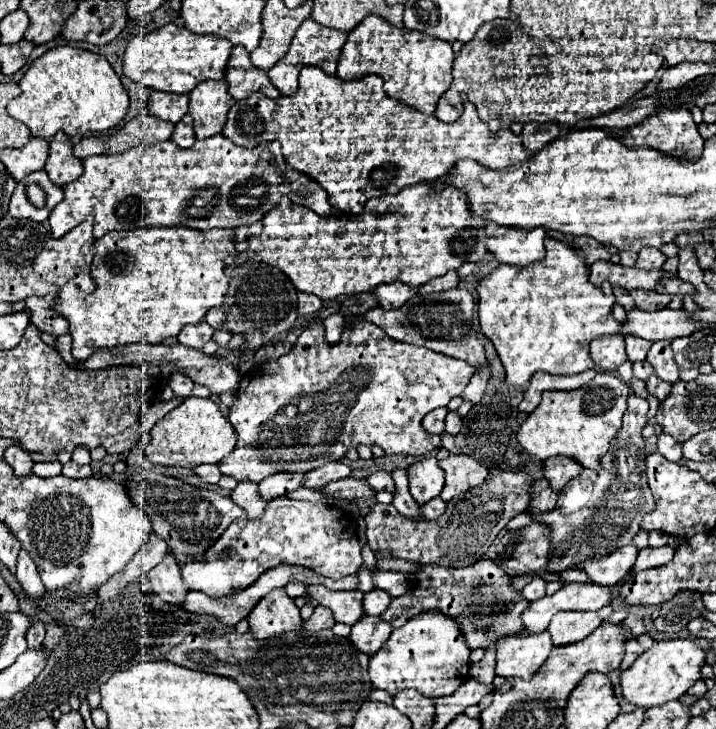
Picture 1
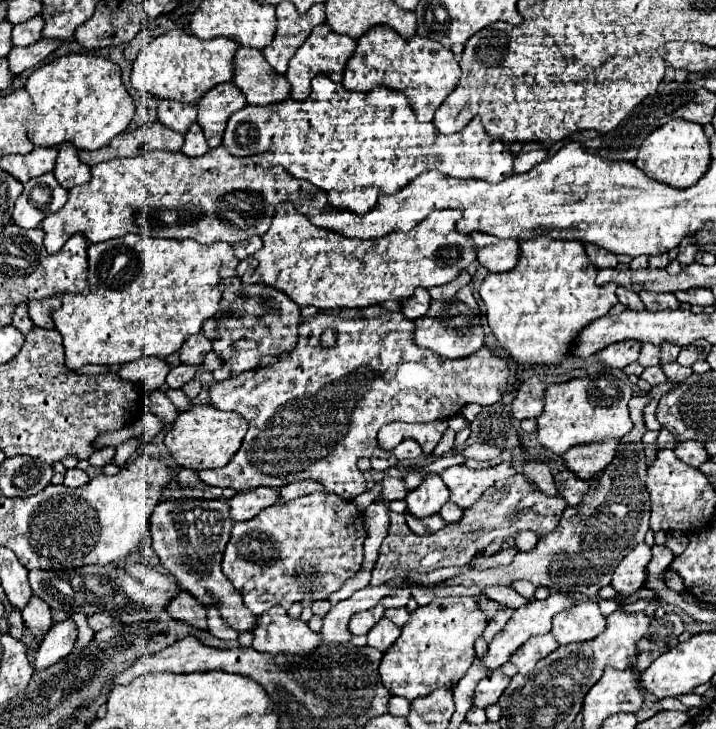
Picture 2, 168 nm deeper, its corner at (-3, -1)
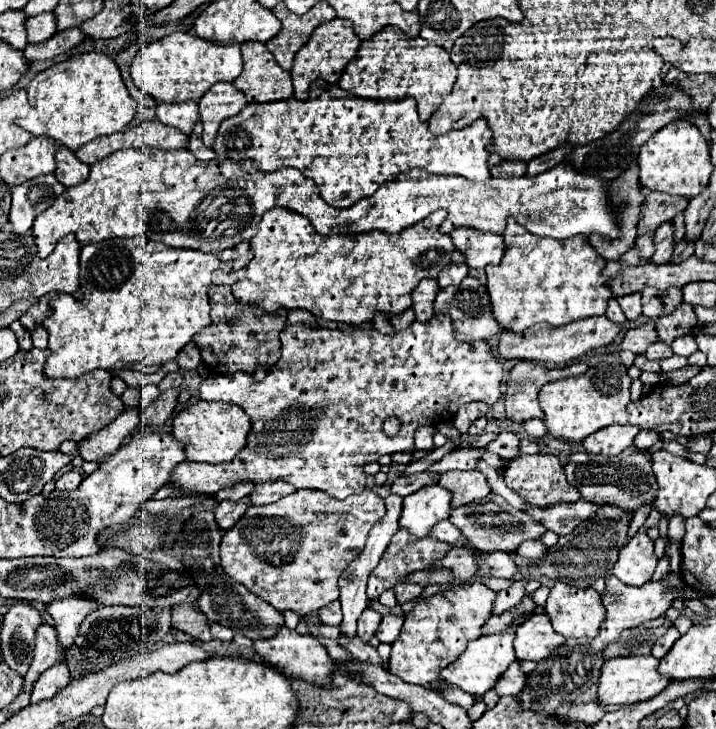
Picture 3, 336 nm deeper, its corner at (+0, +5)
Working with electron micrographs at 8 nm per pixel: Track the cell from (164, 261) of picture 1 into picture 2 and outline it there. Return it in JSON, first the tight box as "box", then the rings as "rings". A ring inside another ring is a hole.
{"box":[52,236,230,370],"rings":[[[122,236],[122,238],[114,238],[114,240],[106,240],[100,244],[90,244],[88,248],[88,284],[90,284],[90,292],[84,295],[82,293],[64,293],[62,295],[62,307],[56,312],[52,312],[52,320],[56,324],[56,330],[62,334],[64,340],[64,350],[66,350],[66,366],[70,370],[82,368],[84,364],[126,364],[132,360],[138,360],[144,354],[152,354],[158,358],[168,358],[168,354],[180,350],[182,342],[190,336],[190,334],[198,334],[202,330],[202,324],[206,318],[214,316],[218,310],[218,302],[222,298],[222,290],[220,290],[220,266],[224,262],[224,258],[228,258],[230,246],[228,244],[200,244],[196,240],[170,240],[170,238],[134,238],[134,236]]]}

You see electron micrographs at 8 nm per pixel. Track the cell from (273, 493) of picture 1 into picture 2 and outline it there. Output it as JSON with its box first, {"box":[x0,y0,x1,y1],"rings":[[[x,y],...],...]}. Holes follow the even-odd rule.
{"box":[228,486,278,522],"rings":[[[258,486],[254,490],[244,490],[238,492],[234,498],[228,500],[230,504],[230,516],[238,522],[242,520],[250,520],[254,516],[258,516],[260,510],[274,506],[278,502],[278,486],[270,488],[270,486]]]}

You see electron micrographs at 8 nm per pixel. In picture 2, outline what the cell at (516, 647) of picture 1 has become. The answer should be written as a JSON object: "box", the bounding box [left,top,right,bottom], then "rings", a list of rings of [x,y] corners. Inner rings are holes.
{"box":[510,634,558,674],"rings":[[[542,634],[542,636],[534,636],[530,638],[526,644],[520,646],[520,650],[516,650],[510,656],[510,662],[518,668],[520,674],[530,674],[530,670],[534,670],[536,662],[546,658],[550,652],[554,652],[558,648],[558,642],[554,640],[552,634]]]}

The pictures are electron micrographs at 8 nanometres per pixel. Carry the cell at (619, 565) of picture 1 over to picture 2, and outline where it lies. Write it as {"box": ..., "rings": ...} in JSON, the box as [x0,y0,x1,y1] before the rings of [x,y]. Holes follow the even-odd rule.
{"box":[612,542,650,596],"rings":[[[644,542],[632,548],[626,558],[616,566],[612,586],[618,594],[628,596],[646,582],[646,564],[650,562],[650,546]]]}

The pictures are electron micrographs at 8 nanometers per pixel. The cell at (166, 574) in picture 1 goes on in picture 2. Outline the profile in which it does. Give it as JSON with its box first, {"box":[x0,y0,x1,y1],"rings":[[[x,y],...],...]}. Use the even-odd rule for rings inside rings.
{"box":[166,590,206,628],"rings":[[[178,590],[178,598],[166,608],[172,618],[188,622],[196,628],[206,628],[206,608],[186,590]]]}

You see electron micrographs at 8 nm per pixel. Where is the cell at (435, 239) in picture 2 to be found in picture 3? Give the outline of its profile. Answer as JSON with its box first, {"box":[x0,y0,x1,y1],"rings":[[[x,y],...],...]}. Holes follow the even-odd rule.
{"box":[231,208,455,326],"rings":[[[273,208],[271,212],[265,212],[261,222],[257,224],[257,234],[249,242],[253,260],[245,268],[245,278],[233,284],[231,292],[239,302],[261,308],[267,314],[275,314],[279,308],[303,308],[317,318],[351,326],[373,322],[375,312],[385,312],[389,314],[387,318],[391,318],[411,308],[411,292],[419,284],[419,280],[437,278],[443,266],[451,262],[455,246],[447,234],[439,232],[445,216],[445,210],[435,210],[423,222],[413,224],[399,234],[365,232],[359,236],[319,236],[305,216],[299,216],[297,212],[285,208]]]}

